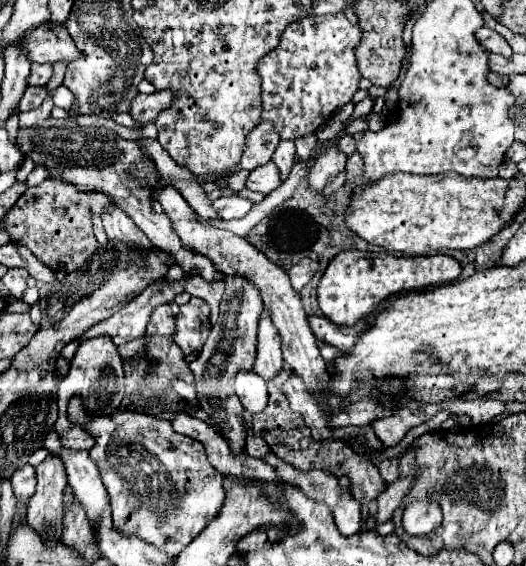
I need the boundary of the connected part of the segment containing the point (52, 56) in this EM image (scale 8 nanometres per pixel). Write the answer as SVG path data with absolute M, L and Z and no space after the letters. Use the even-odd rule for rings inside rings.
M46 23L30 31L18 45L26 51L32 63L56 63L56 61L74 61L80 57L68 29L64 25Z

